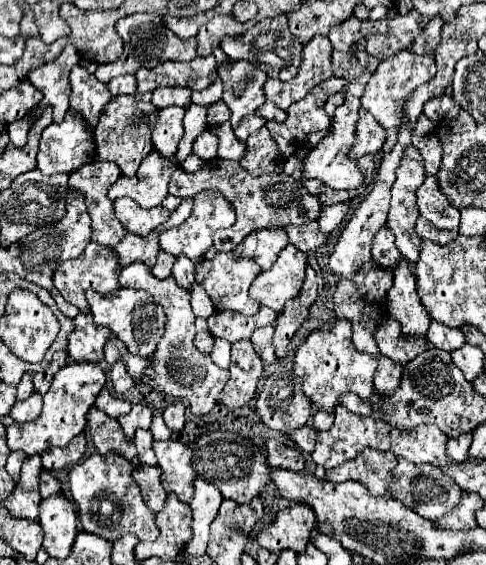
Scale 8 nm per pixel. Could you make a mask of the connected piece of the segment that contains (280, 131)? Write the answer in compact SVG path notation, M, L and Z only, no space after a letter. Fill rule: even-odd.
M338 77L326 79L320 85L316 85L302 101L294 103L288 109L288 119L284 123L276 123L276 121L266 123L284 159L294 155L304 145L306 135L310 131L330 127L332 121L330 121L330 115L324 111L324 103L326 103L326 97L344 89L344 85L346 85L344 79L338 79Z

